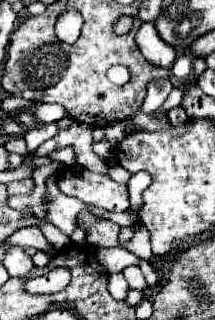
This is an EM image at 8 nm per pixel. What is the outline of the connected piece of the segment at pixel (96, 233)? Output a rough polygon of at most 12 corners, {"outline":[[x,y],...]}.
{"outline":[[101,222],[87,230],[87,240],[95,246],[115,246],[119,226]]}

